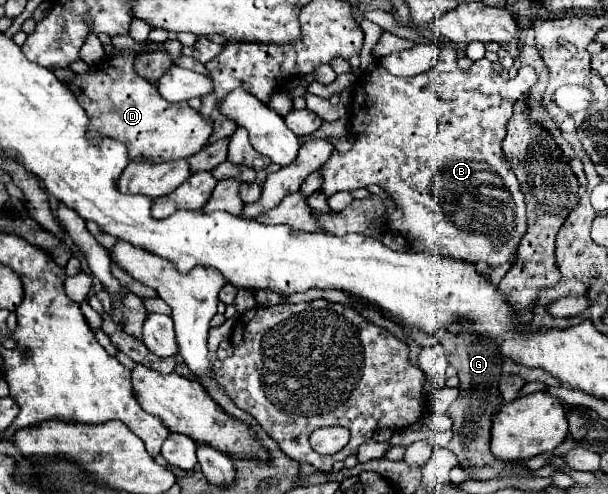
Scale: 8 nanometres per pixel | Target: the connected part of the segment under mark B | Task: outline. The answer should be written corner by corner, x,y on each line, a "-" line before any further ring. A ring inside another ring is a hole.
446,47
442,52
447,52
445,57
441,57
435,66
429,71
413,75
413,77
395,77
389,71
385,71
381,65
377,65
373,71
363,73
357,81
357,87
353,89
353,103
351,103
351,125
355,131
355,143
351,147
351,151
347,153
339,153
335,151
331,155
331,161
327,161
319,171
323,175
323,185
321,185
321,193
325,197
339,193
339,191
355,191
367,185
379,185
381,189
385,189
389,193
389,197
395,201
397,209
401,211
399,219
393,219
393,223
389,223
391,231
397,231
405,237
405,241
413,247
425,247
431,253
439,253
439,255
447,255
447,257
455,257
455,259
463,259
469,263
477,263
477,265
487,265
487,267
497,267
497,265
513,265
517,259
517,247
521,237
527,231
527,217
525,217
525,201
523,201
523,193
519,189
519,183
515,179
513,169
505,163
505,155
501,151
501,141
505,137
505,125
509,121
509,117
513,115
513,105
517,99
521,99
535,83
537,83
537,73
533,71
533,67
529,65
521,65
515,77
503,77
501,73
497,73
493,69
493,63
487,59
475,61
473,67
469,71
461,71
457,67
457,53
453,47

